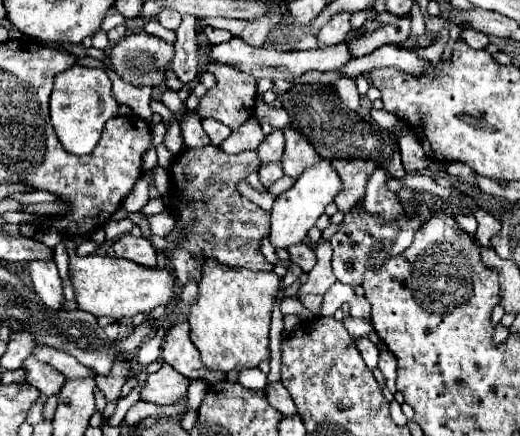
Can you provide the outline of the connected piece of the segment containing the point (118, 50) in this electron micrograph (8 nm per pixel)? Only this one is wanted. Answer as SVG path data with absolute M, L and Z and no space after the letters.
M140 32L122 38L110 50L114 72L134 86L158 86L164 82L164 70L156 68L156 60L152 56L174 58L174 48L162 38Z

